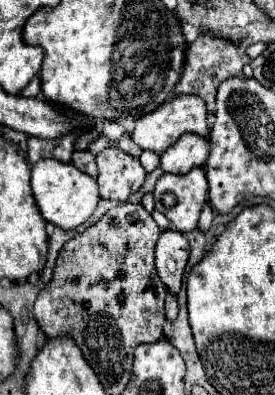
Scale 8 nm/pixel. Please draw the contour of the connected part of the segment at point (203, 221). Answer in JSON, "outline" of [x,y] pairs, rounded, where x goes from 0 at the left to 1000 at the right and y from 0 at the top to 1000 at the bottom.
{"outline":[[[753,506],[753,511],[745,511],[745,527],[731,532],[731,552],[724,552],[724,582],[731,582],[731,587],[753,587],[753,582],[760,582],[767,557],[775,557],[775,542],[782,542],[782,532],[767,527],[767,516],[760,516],[760,506]]]}

